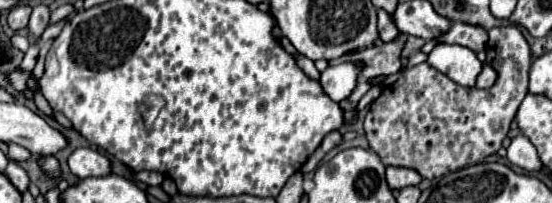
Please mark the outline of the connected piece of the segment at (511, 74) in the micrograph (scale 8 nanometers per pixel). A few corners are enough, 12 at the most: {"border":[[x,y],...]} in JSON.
{"border":[[515,25],[489,31],[491,89],[427,63],[365,115],[385,165],[425,179],[501,149],[533,57]]}

